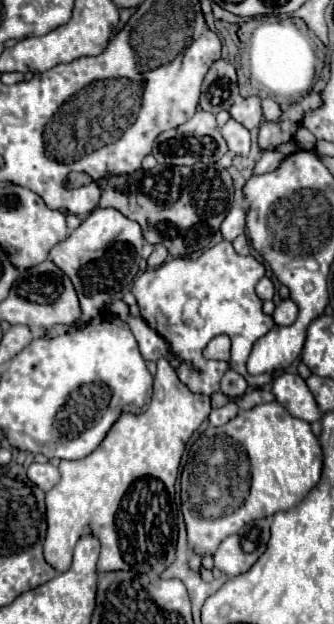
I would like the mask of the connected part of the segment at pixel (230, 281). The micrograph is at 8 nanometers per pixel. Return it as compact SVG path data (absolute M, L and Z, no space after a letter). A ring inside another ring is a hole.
M219 242L205 250L197 260L173 258L155 270L145 270L133 284L131 292L137 298L141 318L159 332L167 344L167 360L179 360L177 376L195 394L213 394L219 390L219 380L231 368L239 372L249 386L265 386L273 380L273 374L265 372L251 376L247 372L247 360L253 344L263 338L273 326L273 318L261 310L261 300L255 294L255 284L263 278L265 268L253 256L239 256L231 242ZM227 334L231 338L231 360L205 360L203 348L213 336Z

